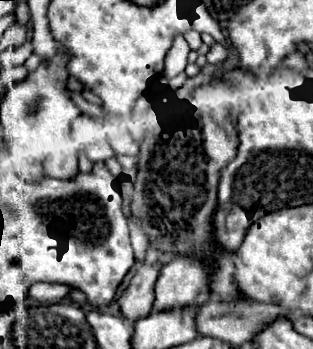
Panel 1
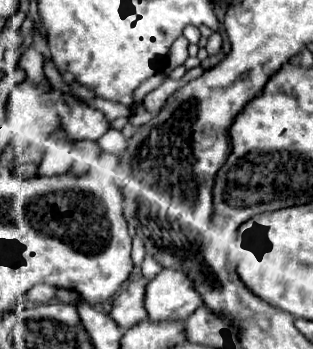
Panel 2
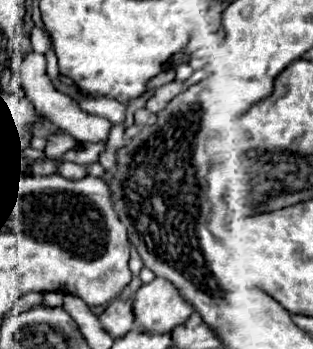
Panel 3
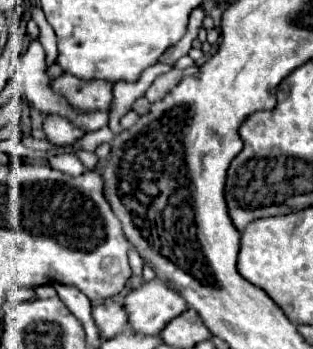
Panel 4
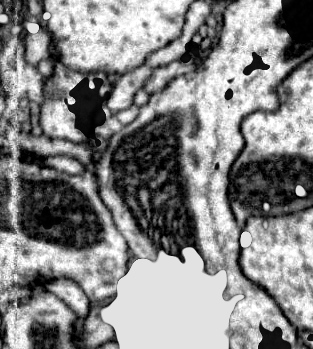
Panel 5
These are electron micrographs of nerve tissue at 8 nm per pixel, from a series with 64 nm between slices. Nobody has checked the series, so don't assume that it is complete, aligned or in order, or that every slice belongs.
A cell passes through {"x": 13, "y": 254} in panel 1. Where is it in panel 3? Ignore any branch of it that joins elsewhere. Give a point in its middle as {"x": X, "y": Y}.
{"x": 18, "y": 234}

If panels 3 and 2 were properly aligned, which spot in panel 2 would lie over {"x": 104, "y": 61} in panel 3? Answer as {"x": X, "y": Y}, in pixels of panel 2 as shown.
{"x": 99, "y": 53}

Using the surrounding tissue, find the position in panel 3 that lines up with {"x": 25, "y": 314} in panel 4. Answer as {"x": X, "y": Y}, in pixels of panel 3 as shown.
{"x": 26, "y": 320}

